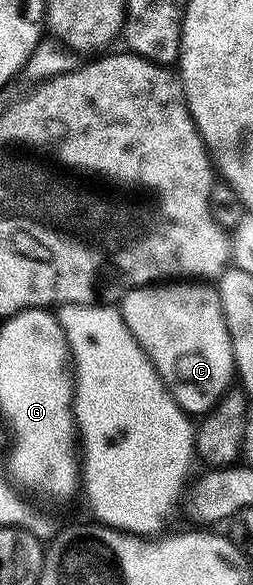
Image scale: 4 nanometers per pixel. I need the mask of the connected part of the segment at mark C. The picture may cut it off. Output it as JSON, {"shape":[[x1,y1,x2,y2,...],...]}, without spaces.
{"shape":[[177,279,172,283,154,283,130,289,119,302,119,308,131,335,149,357,163,384,177,401,178,406,189,415,204,415,230,388,235,377,233,348,219,303,216,288,209,283,194,283,189,279]]}

